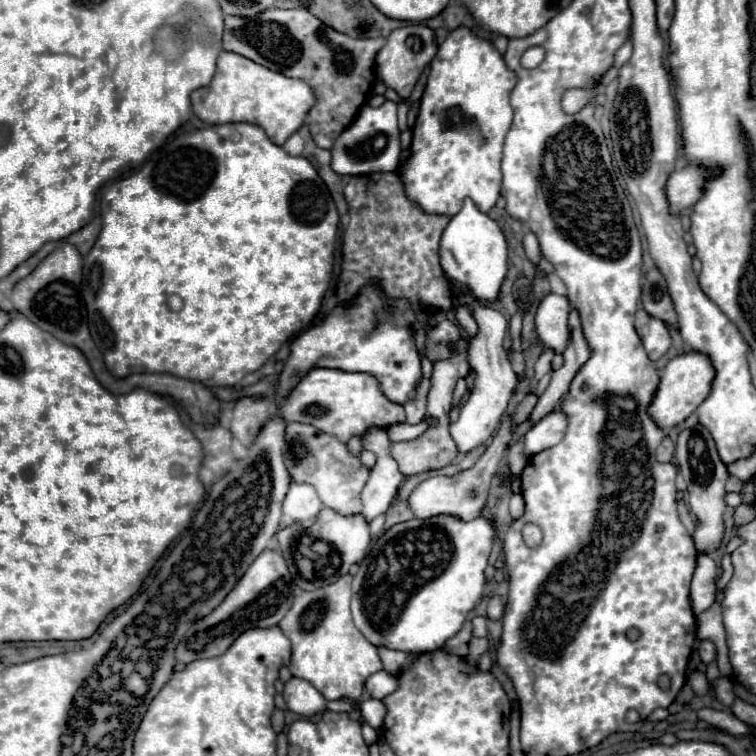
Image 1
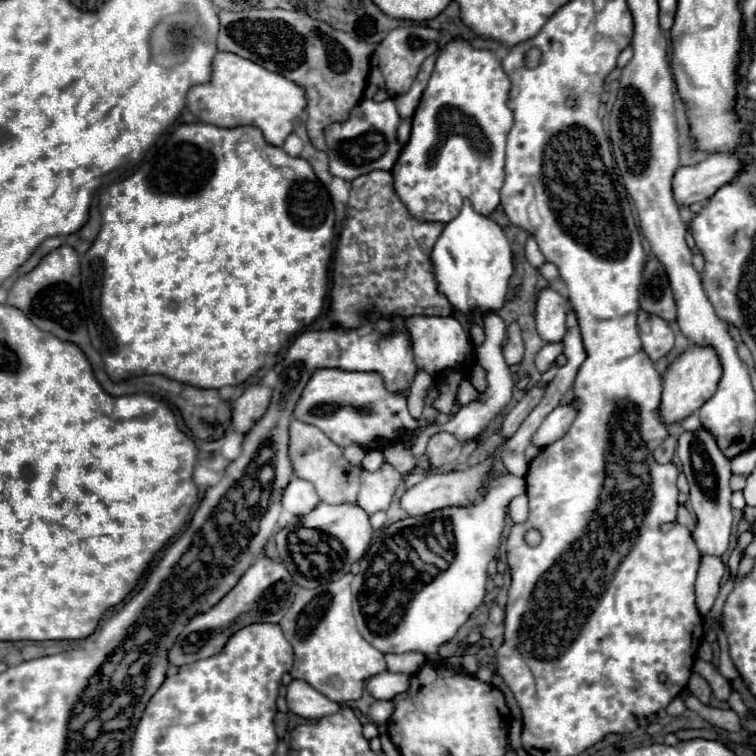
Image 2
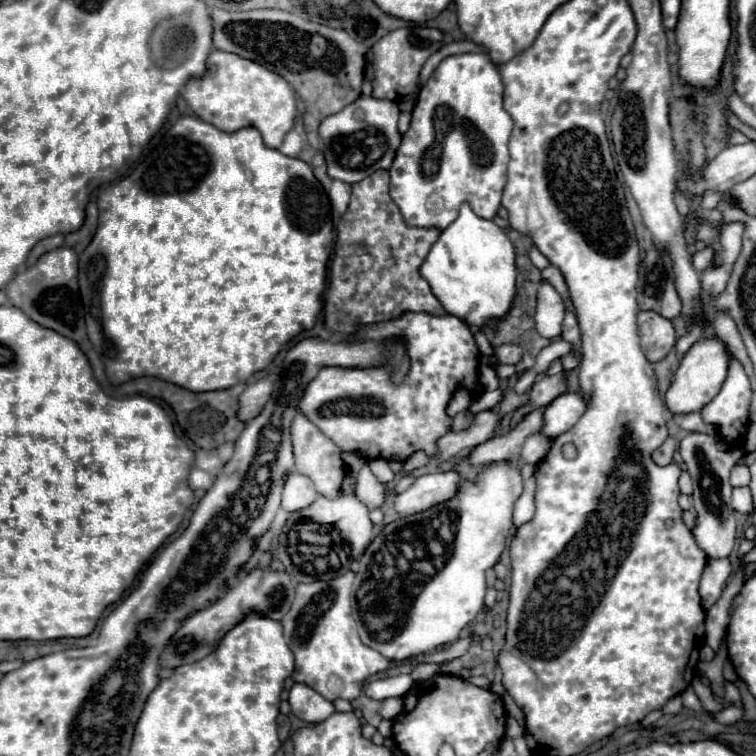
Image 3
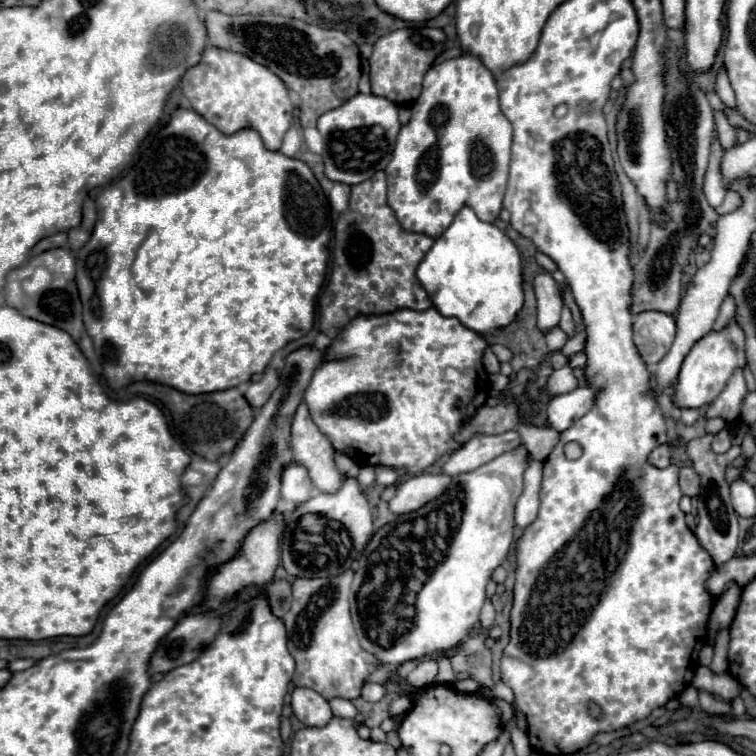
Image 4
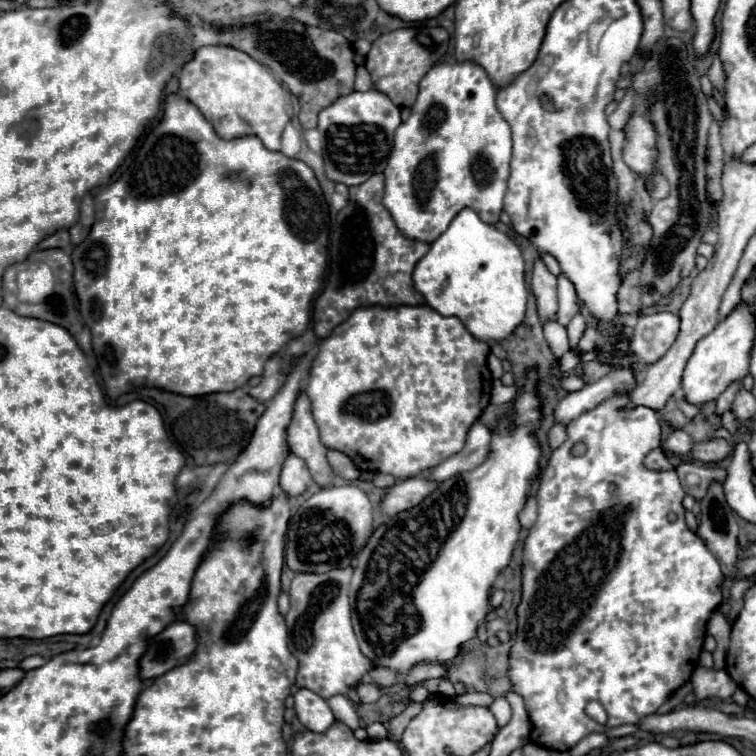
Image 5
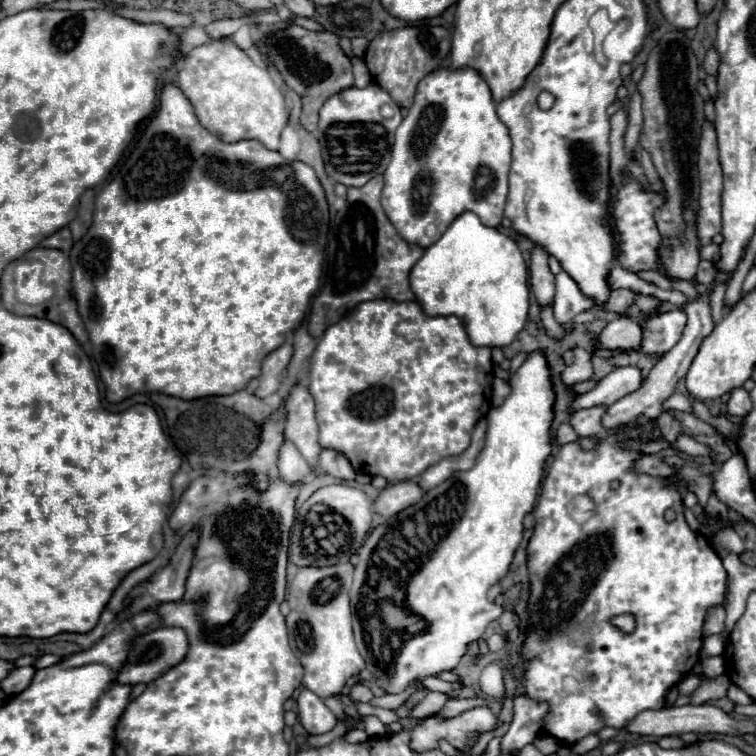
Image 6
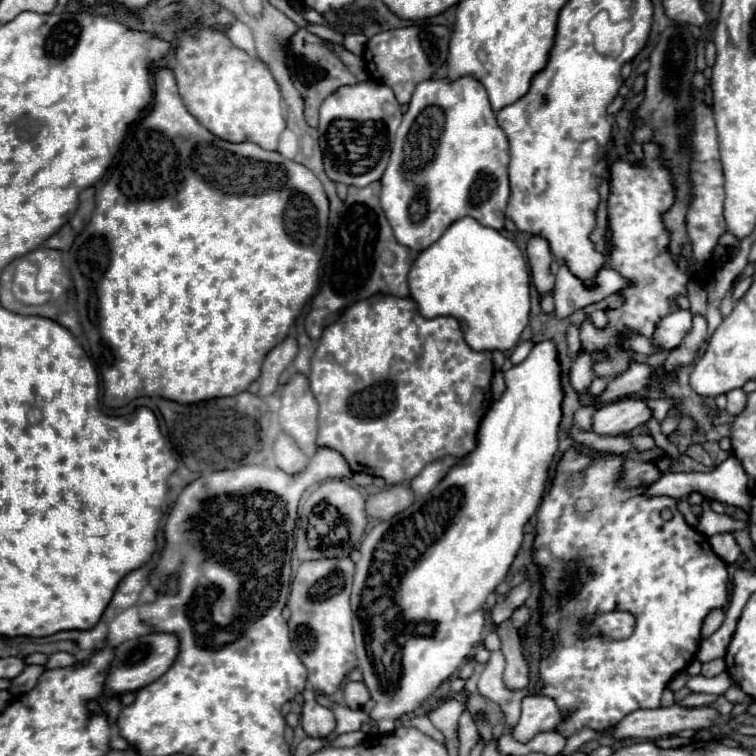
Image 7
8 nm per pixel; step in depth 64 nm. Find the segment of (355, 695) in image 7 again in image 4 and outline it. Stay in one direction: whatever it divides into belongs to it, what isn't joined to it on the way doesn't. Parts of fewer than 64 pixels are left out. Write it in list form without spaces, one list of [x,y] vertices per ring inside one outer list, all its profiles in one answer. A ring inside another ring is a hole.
[[[366,682],[362,686],[362,698],[366,702],[378,702],[384,696],[384,686],[382,684],[374,684],[374,682]]]

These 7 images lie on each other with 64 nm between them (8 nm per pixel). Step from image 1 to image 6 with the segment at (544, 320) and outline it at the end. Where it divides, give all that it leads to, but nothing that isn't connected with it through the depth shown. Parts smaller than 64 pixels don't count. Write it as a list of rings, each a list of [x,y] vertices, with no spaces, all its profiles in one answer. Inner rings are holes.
[[[534,246],[530,258],[530,284],[540,306],[552,304],[554,298],[554,274],[548,268],[548,252],[542,246]]]

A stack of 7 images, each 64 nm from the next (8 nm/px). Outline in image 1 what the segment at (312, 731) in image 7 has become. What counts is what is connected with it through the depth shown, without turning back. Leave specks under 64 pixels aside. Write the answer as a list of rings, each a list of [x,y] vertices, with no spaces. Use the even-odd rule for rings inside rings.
[[[292,678],[286,682],[284,700],[292,712],[306,716],[306,718],[310,718],[318,712],[324,712],[324,710],[332,710],[332,712],[350,712],[352,710],[350,702],[346,702],[346,700],[330,702],[310,682],[300,680],[300,678]]]

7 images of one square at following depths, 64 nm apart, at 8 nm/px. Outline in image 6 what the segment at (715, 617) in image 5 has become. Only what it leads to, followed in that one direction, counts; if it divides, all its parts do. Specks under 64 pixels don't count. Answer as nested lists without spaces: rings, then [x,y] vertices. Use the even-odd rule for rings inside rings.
[[[714,606],[708,610],[706,614],[706,620],[704,620],[704,636],[710,636],[710,634],[718,634],[724,630],[724,608],[722,606]]]

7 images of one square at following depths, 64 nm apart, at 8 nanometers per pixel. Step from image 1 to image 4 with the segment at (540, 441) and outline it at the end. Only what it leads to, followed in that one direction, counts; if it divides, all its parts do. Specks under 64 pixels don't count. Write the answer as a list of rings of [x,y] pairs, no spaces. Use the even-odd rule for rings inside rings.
[[[580,386],[568,394],[560,394],[552,398],[548,404],[548,424],[558,432],[564,432],[580,416],[584,416],[584,412],[592,408],[598,394],[600,394],[600,388]]]

